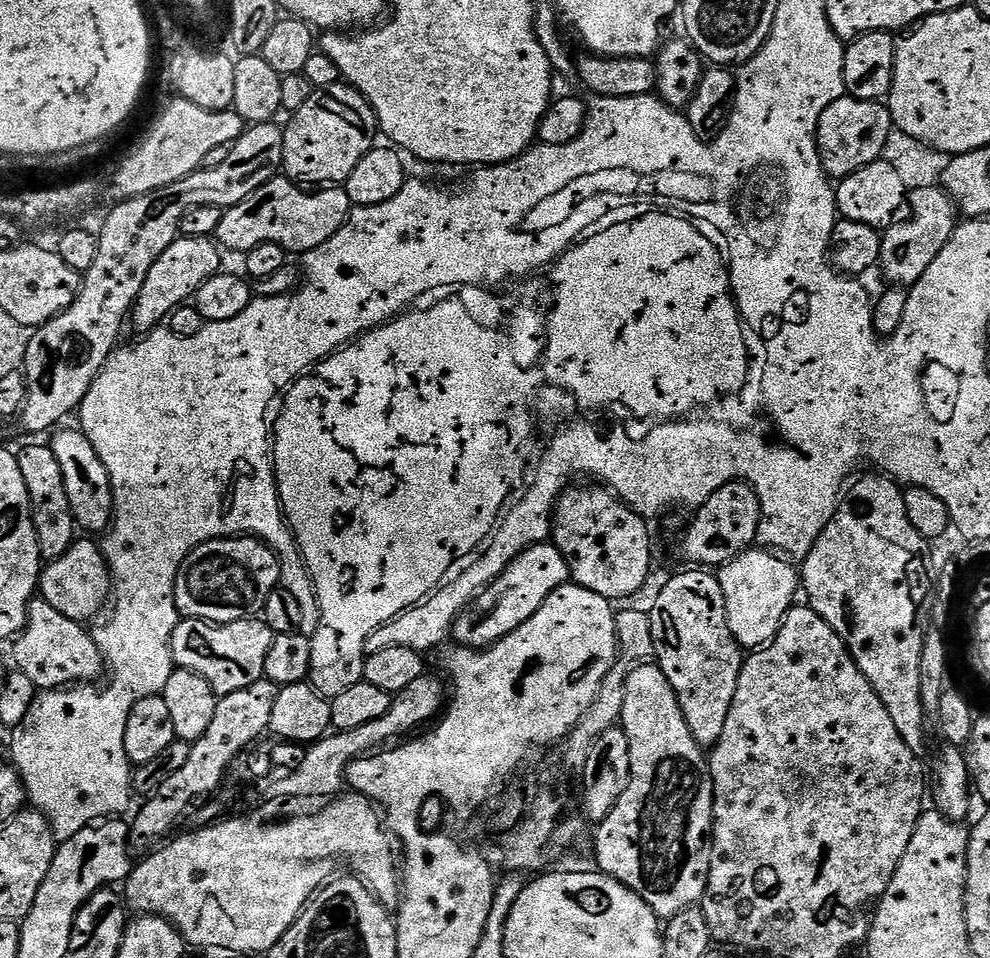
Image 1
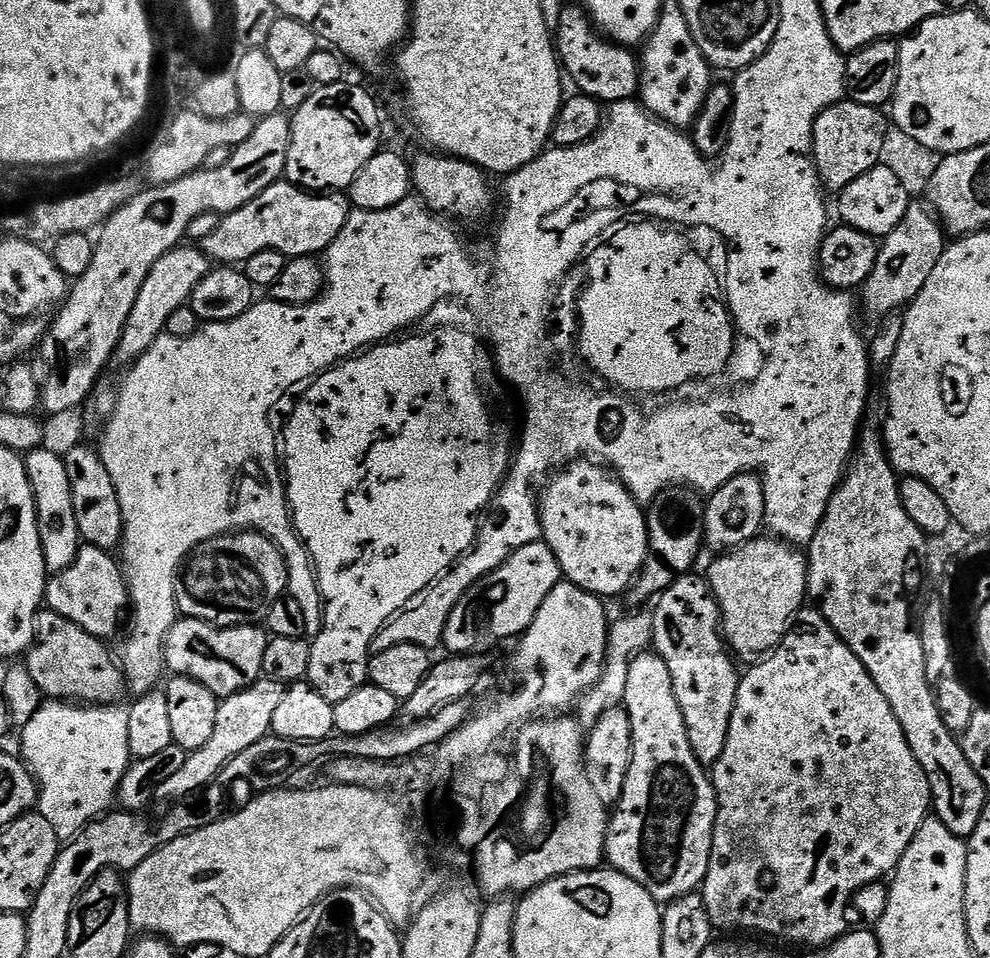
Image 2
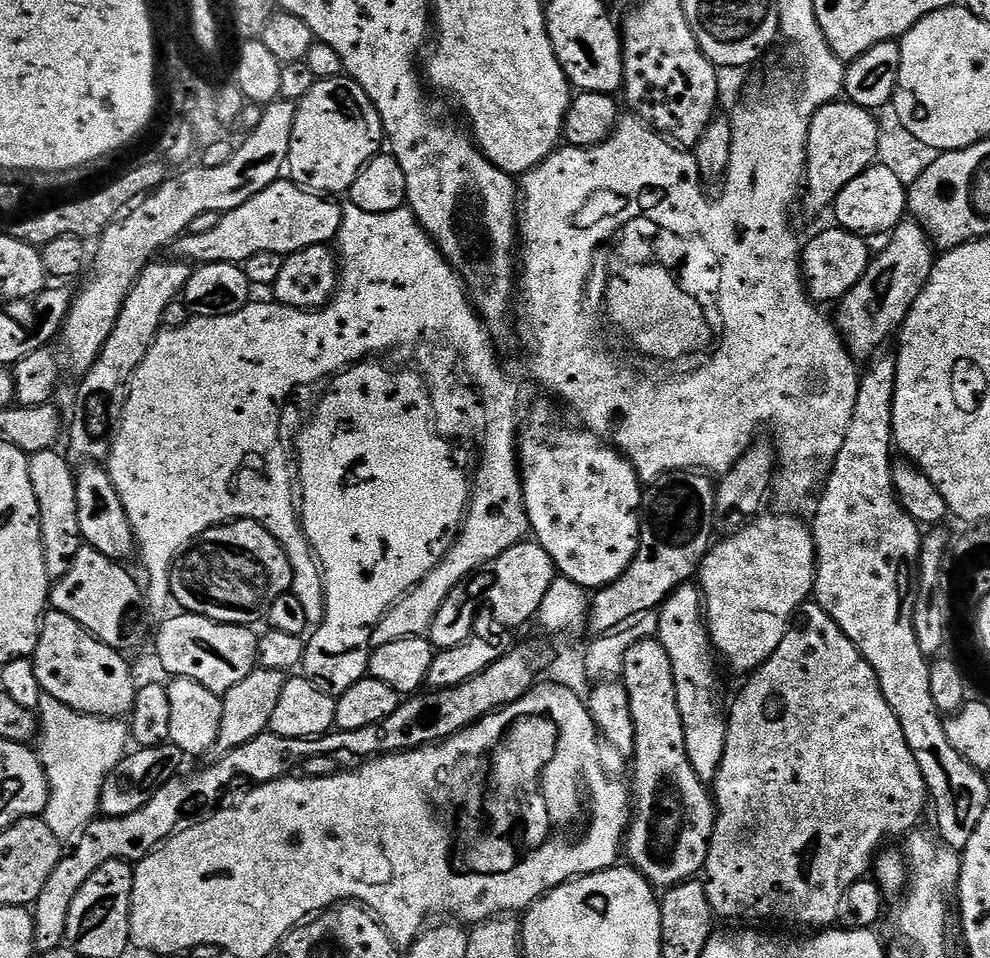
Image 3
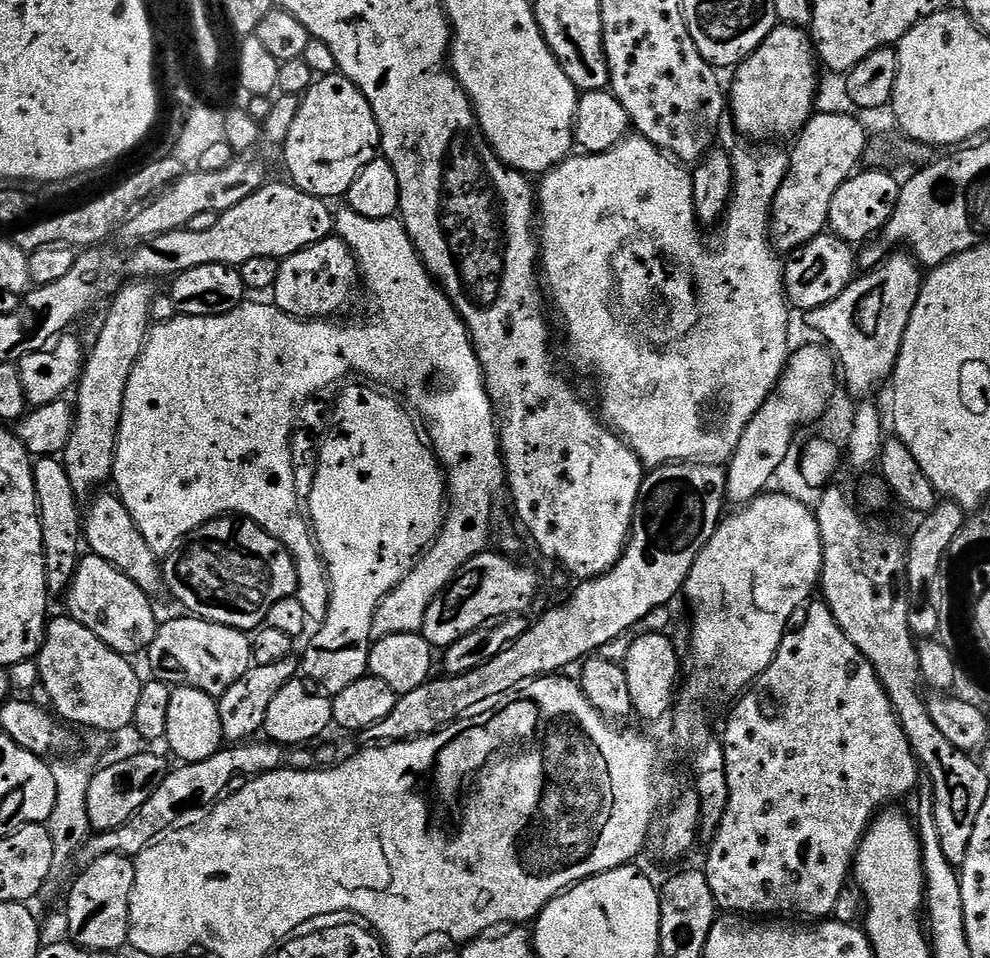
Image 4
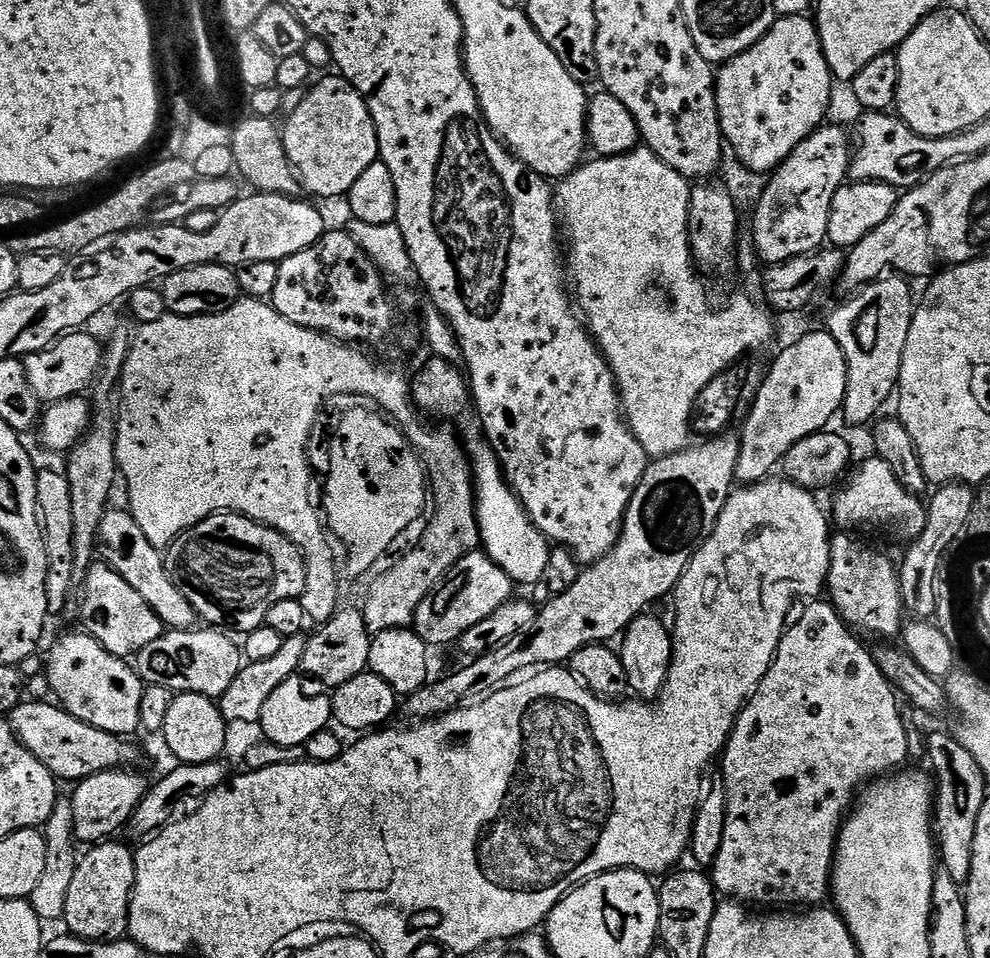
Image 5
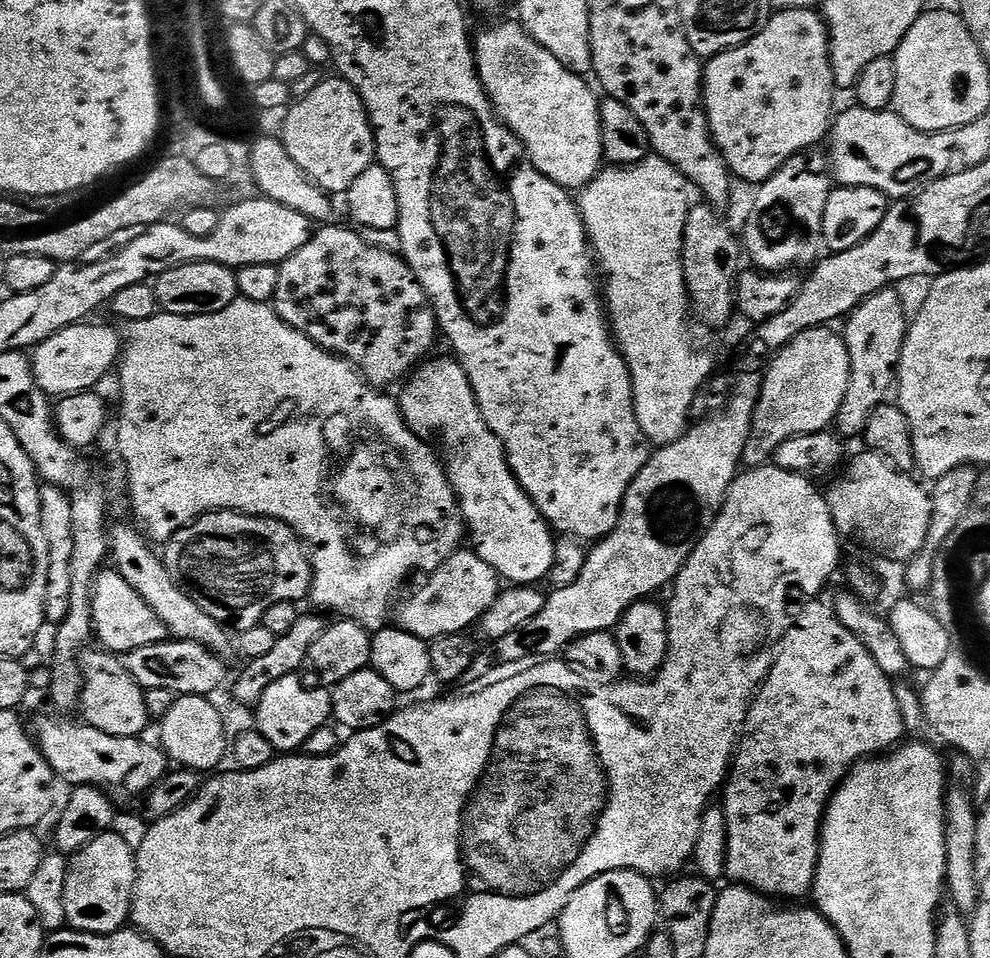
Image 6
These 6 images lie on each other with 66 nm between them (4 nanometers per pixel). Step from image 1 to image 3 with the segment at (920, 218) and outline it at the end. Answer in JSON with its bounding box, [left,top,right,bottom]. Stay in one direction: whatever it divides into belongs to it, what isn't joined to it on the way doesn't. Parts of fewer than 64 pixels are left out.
[834,218,934,362]

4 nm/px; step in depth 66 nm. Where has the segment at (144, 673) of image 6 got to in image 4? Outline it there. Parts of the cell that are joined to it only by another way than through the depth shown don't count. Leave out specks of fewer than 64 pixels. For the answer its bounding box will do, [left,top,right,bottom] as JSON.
[146,614,254,698]

